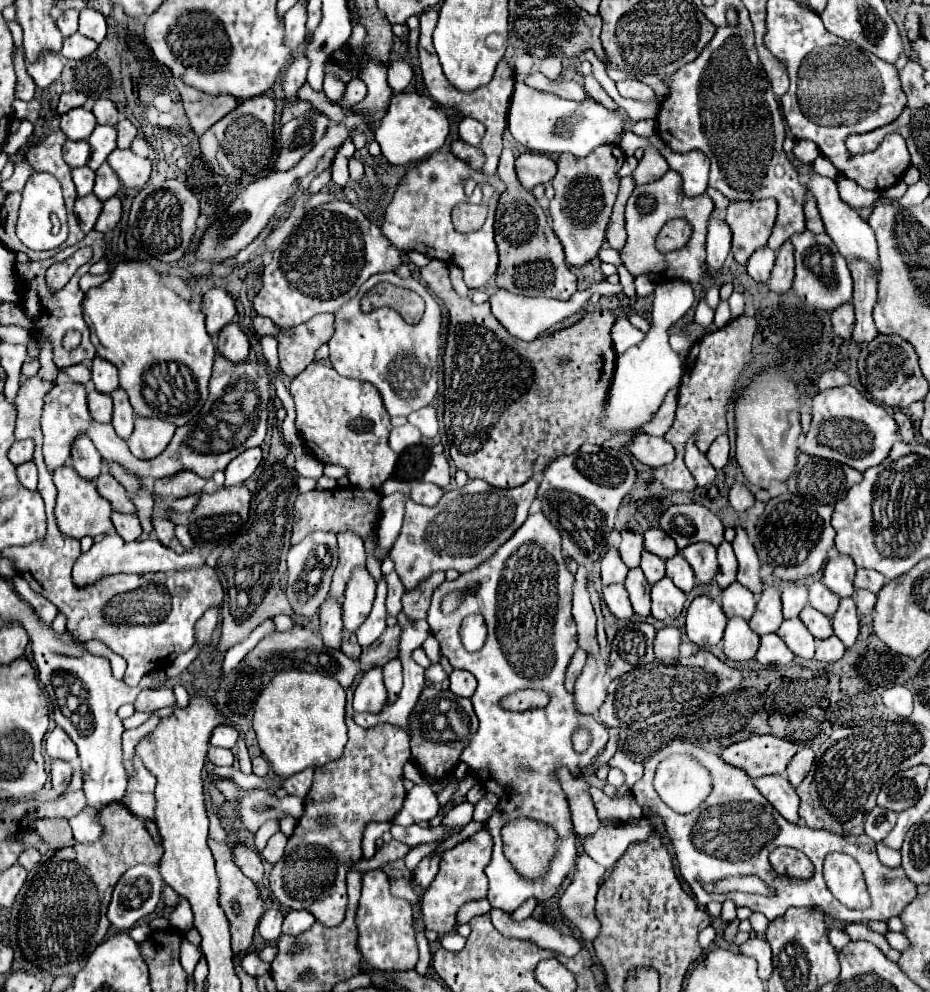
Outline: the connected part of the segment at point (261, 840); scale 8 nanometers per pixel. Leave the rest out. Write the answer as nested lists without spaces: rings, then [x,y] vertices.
[[[265,822],[265,826],[261,826],[261,828],[255,832],[255,836],[253,836],[253,848],[255,848],[257,852],[261,852],[261,850],[265,848],[267,840],[269,840],[275,832],[279,832],[279,824],[277,824],[277,822]]]

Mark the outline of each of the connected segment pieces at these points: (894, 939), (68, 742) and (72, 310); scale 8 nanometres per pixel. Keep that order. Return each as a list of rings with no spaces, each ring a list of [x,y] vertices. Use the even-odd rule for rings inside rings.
[[[889,932],[889,934],[887,934],[887,940],[889,940],[889,944],[891,944],[893,948],[897,948],[897,950],[901,950],[901,952],[911,946],[911,942],[907,940],[907,936],[897,934],[897,932]]]
[[[55,726],[53,732],[47,736],[45,750],[55,760],[65,760],[65,762],[75,762],[77,760],[77,746],[75,746],[75,742],[59,726]]]
[[[91,230],[85,240],[77,242],[77,244],[71,246],[71,248],[61,250],[59,254],[55,254],[55,256],[49,258],[49,260],[25,262],[25,264],[19,264],[19,262],[17,262],[17,264],[15,264],[15,274],[17,274],[17,278],[19,278],[19,290],[21,290],[21,308],[23,308],[25,316],[33,322],[31,344],[27,346],[29,358],[37,358],[45,342],[51,342],[51,346],[53,346],[53,362],[55,362],[57,368],[67,368],[67,366],[79,364],[79,362],[83,362],[83,360],[87,360],[87,358],[91,360],[91,358],[95,356],[95,348],[93,348],[93,344],[91,344],[91,340],[89,340],[89,328],[87,328],[87,324],[85,324],[85,320],[83,320],[83,310],[81,310],[83,292],[81,292],[81,288],[79,288],[79,278],[81,278],[85,272],[89,272],[89,268],[91,268],[95,262],[99,262],[99,260],[103,258],[103,254],[105,254],[105,234],[101,234],[101,232],[97,232],[97,230]],[[83,246],[91,246],[91,248],[93,248],[93,258],[73,274],[73,278],[65,284],[63,290],[59,290],[57,294],[51,294],[51,292],[47,290],[47,286],[45,286],[45,270],[47,270],[51,264],[55,264],[55,262],[67,260],[71,254],[75,254],[75,252],[77,252],[79,248],[83,248]],[[69,328],[75,328],[75,330],[79,330],[79,332],[83,334],[81,346],[75,348],[75,350],[71,350],[71,352],[65,350],[63,344],[61,344],[61,340],[63,340],[63,336],[65,336],[65,332],[67,332]]]

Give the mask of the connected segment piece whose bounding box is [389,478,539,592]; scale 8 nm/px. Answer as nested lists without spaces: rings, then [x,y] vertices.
[[[535,478],[511,490],[493,488],[485,480],[469,480],[467,486],[445,492],[433,508],[407,500],[403,530],[389,554],[405,592],[415,590],[425,578],[429,578],[433,574],[433,562],[443,554],[455,554],[453,562],[461,574],[475,570],[481,562],[491,558],[525,522],[537,486],[539,482]]]

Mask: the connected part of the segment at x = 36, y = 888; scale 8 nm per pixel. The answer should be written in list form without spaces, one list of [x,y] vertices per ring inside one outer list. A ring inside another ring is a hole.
[[[113,802],[105,806],[99,814],[99,822],[105,826],[105,836],[93,844],[73,844],[67,848],[57,850],[47,862],[43,862],[33,880],[29,882],[29,890],[25,888],[19,900],[19,948],[27,956],[27,960],[39,968],[41,972],[47,972],[51,976],[75,976],[87,962],[89,954],[95,950],[97,944],[101,944],[109,930],[107,920],[107,906],[111,900],[113,886],[123,876],[125,870],[129,870],[135,864],[159,864],[163,856],[163,846],[159,838],[157,824],[151,820],[143,820],[129,812],[125,806]],[[87,876],[93,880],[95,886],[87,886]]]

